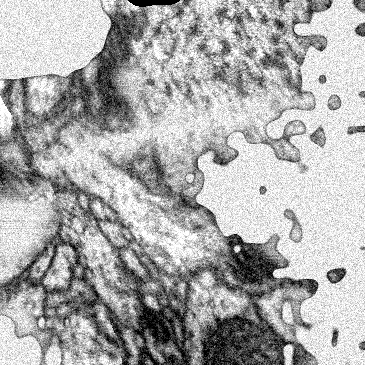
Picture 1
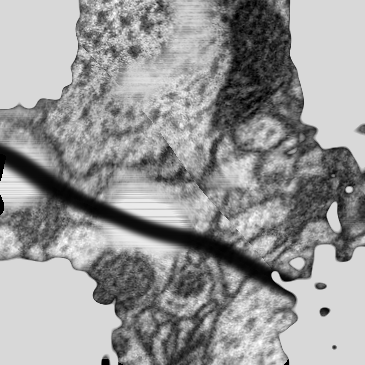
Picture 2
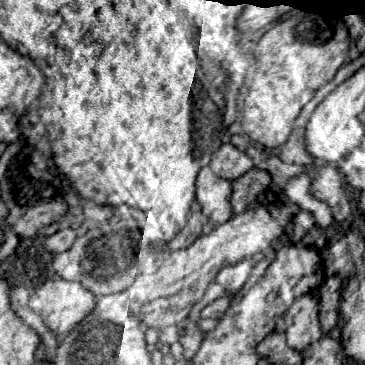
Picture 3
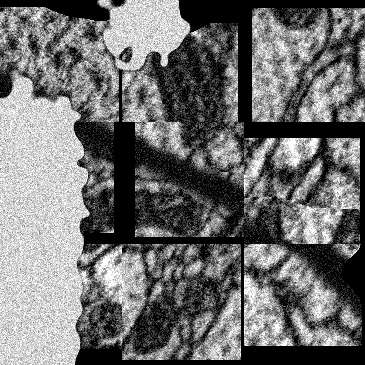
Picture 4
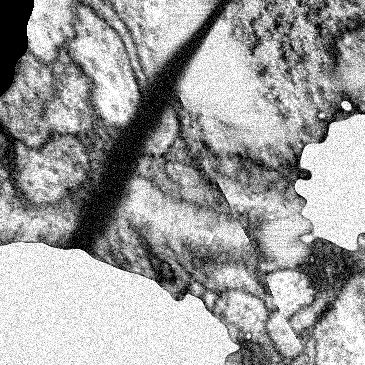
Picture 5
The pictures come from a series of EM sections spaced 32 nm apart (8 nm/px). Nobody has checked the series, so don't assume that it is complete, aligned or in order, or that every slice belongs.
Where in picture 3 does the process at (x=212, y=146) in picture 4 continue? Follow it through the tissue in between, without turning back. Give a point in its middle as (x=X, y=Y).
(x=228, y=162)

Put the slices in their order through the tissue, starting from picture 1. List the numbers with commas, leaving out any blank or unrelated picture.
1, 3, 2, 5, 4

